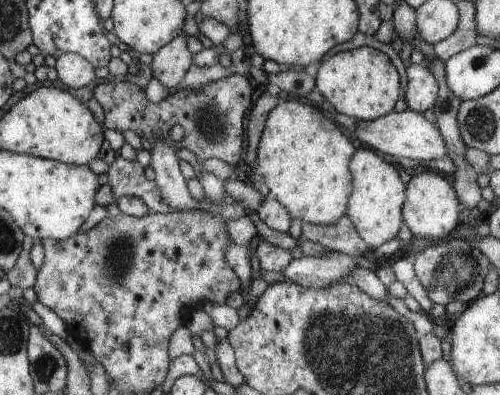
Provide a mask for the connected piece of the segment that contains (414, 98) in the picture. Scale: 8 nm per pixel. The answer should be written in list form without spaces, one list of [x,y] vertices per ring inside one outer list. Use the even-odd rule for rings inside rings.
[[[410,63],[406,69],[408,84],[406,84],[405,100],[413,111],[424,113],[434,106],[439,96],[439,81],[426,65]]]

